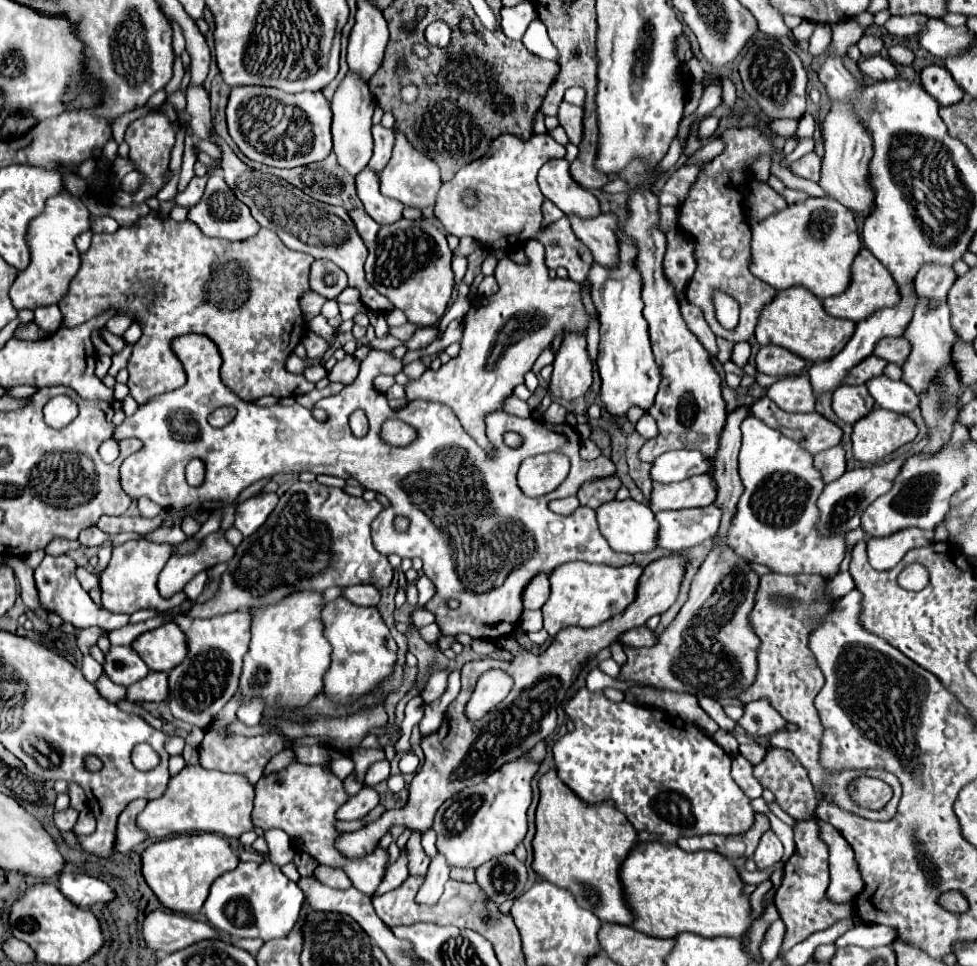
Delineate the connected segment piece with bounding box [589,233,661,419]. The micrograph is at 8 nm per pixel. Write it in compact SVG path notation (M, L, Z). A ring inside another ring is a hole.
M623 233L619 237L621 247L621 263L617 269L607 269L597 263L593 263L589 271L589 283L591 283L591 297L599 311L599 323L601 323L601 339L599 339L599 355L597 355L597 371L601 377L601 403L605 405L605 411L619 419L627 415L631 407L647 409L653 405L653 399L657 395L657 387L661 381L661 373L657 373L655 359L651 355L651 343L647 333L645 317L641 315L641 277L637 275L637 269L631 265L633 255L633 243Z

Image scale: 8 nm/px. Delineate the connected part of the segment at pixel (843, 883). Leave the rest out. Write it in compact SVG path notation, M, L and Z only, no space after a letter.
M821 823L821 839L829 845L829 865L831 865L831 885L827 889L827 897L835 903L845 903L853 901L861 889L863 889L863 879L855 861L855 853L841 839L841 833L835 827L829 827L827 823Z

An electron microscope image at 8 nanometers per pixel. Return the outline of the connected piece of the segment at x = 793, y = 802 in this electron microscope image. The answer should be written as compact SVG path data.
M771 747L765 761L761 761L759 765L755 765L753 769L755 777L759 779L759 783L765 787L765 789L771 789L777 803L781 805L781 809L785 813L789 813L793 819L809 819L813 817L813 807L817 805L817 793L809 781L809 775L807 775L807 769L799 763L799 759L791 753L791 751L785 751L785 749L777 749L777 747Z

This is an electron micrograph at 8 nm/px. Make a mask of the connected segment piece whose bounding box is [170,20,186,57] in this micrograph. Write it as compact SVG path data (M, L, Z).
M172 20L170 22L173 29L172 46L174 54L176 57L180 57L185 50L185 38L180 26Z

